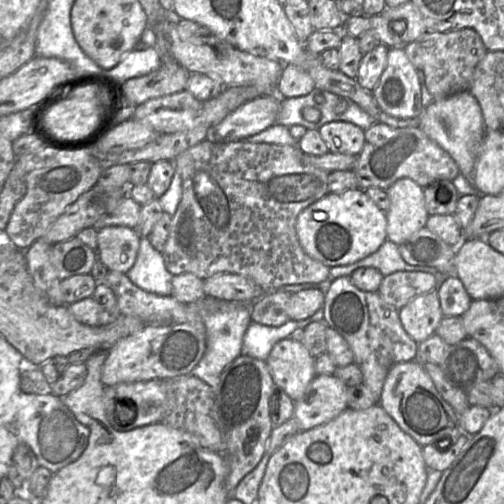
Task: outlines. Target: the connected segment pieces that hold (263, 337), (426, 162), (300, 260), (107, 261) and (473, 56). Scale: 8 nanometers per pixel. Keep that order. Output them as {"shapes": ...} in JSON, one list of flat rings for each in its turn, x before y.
{"shapes":[[[324,307,304,320,289,320,281,326,266,326,251,322,243,337,242,355,266,361,273,346,286,338,297,328,305,328,315,321,324,320]],[[381,122,365,131,365,143,352,169,358,178,358,188,387,190,401,178,409,178,425,188,436,180,453,181,460,171,453,158,431,140,420,127,393,128]],[[207,138,204,141,196,144,195,146,192,146,188,148,187,150,181,152,178,154,174,160,173,164,175,166,175,169,177,169,180,172,181,180,182,180,182,197,179,202,179,205,177,207,177,210,175,214,172,217,172,222,171,222,171,229,170,233,168,236,168,240,166,242,164,251,163,251,163,258,164,258,164,263,167,268,167,270,174,276,174,275,180,275,183,273,192,273,195,276,201,278,201,279,206,279,210,278,211,276,217,274,217,273,234,273,234,274,239,274,242,275,253,282,255,282,257,285,262,287,262,289,265,292,268,291,277,291,281,289,282,287,286,285,291,285,291,284,302,284,302,283,321,283,325,281,329,275,330,267,311,258,309,255,305,253,305,251,302,249,298,237,297,237,297,232,296,232,296,221,297,217,300,214,302,210,310,206,311,204,315,203,316,201,320,200,324,196,326,196,329,193,329,186,328,186,328,177,329,177,329,172,317,168,311,164,304,164,302,162,302,155,311,155,311,154,305,154,303,153,298,146,291,146,291,145,278,145,278,144,269,144,269,143,251,143,251,142,245,142,245,141,216,141,216,139,213,138]],[[107,226,97,232,97,258,110,271,126,274,134,265,141,237,136,229]],[[471,28,448,32,427,31,405,45,404,51,416,70,423,71,426,86,434,101,468,91,478,63,488,52,480,35]]]}

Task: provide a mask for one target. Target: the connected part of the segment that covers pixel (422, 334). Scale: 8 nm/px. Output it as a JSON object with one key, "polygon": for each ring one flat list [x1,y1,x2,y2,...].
{"polygon":[[436,288,415,297,399,310,403,328,418,344,435,334,443,317]]}

